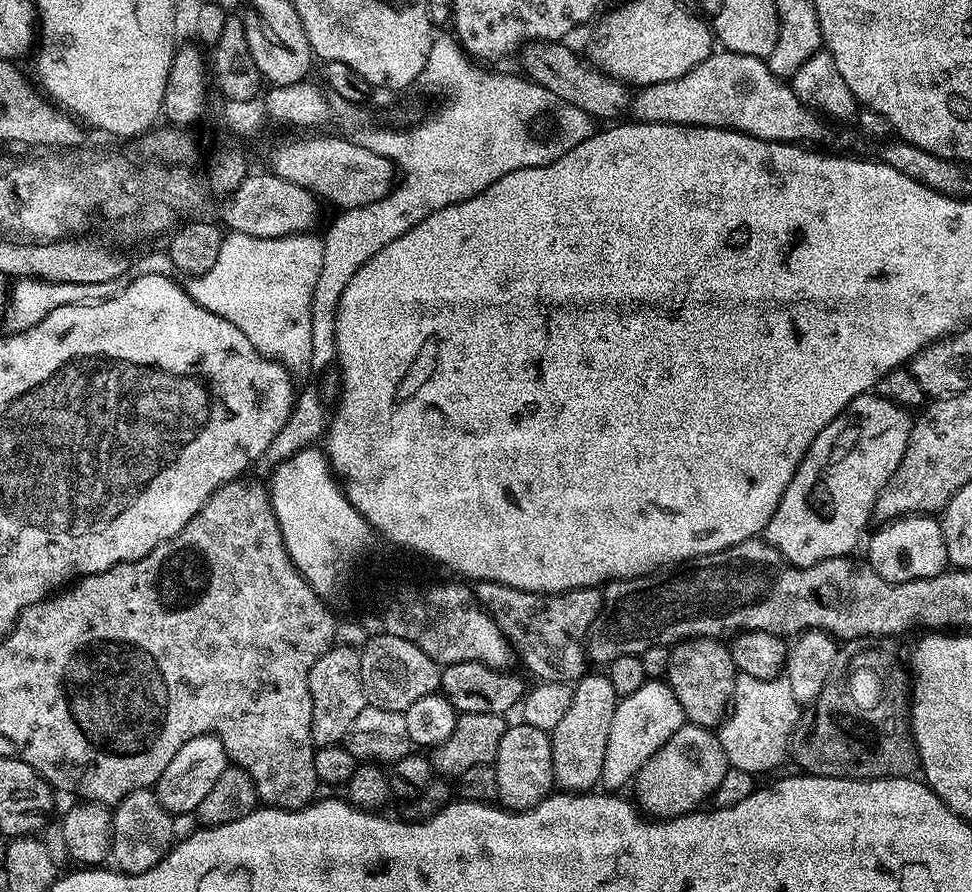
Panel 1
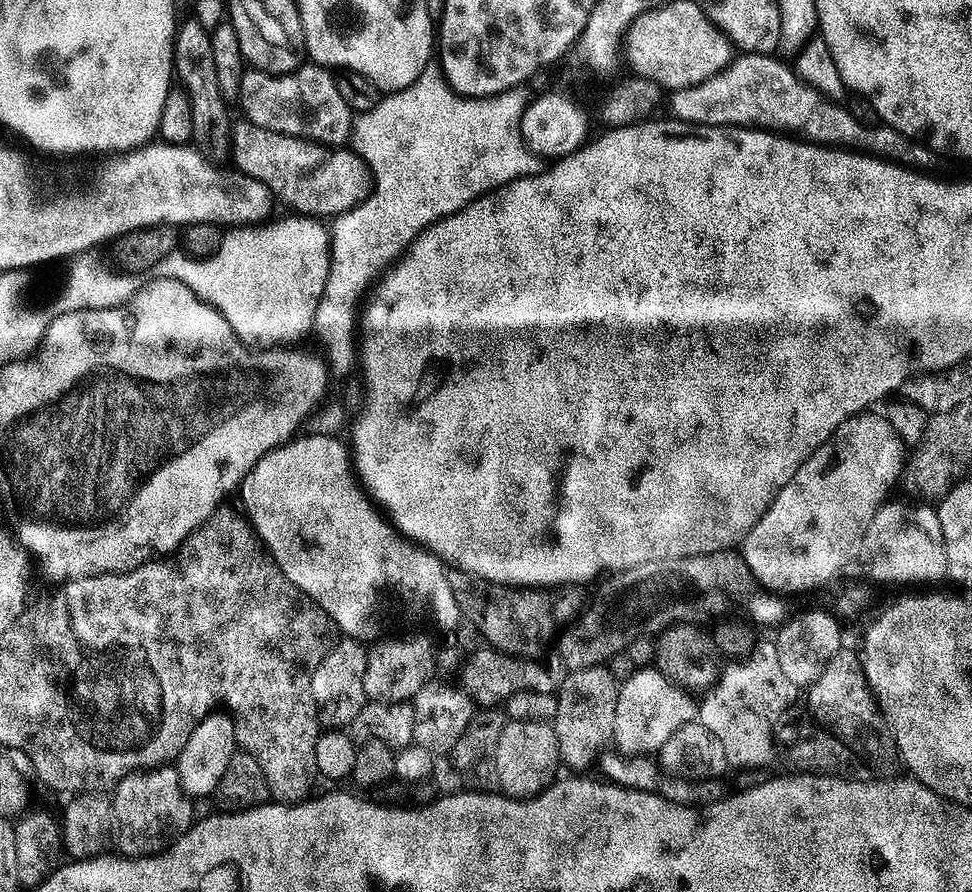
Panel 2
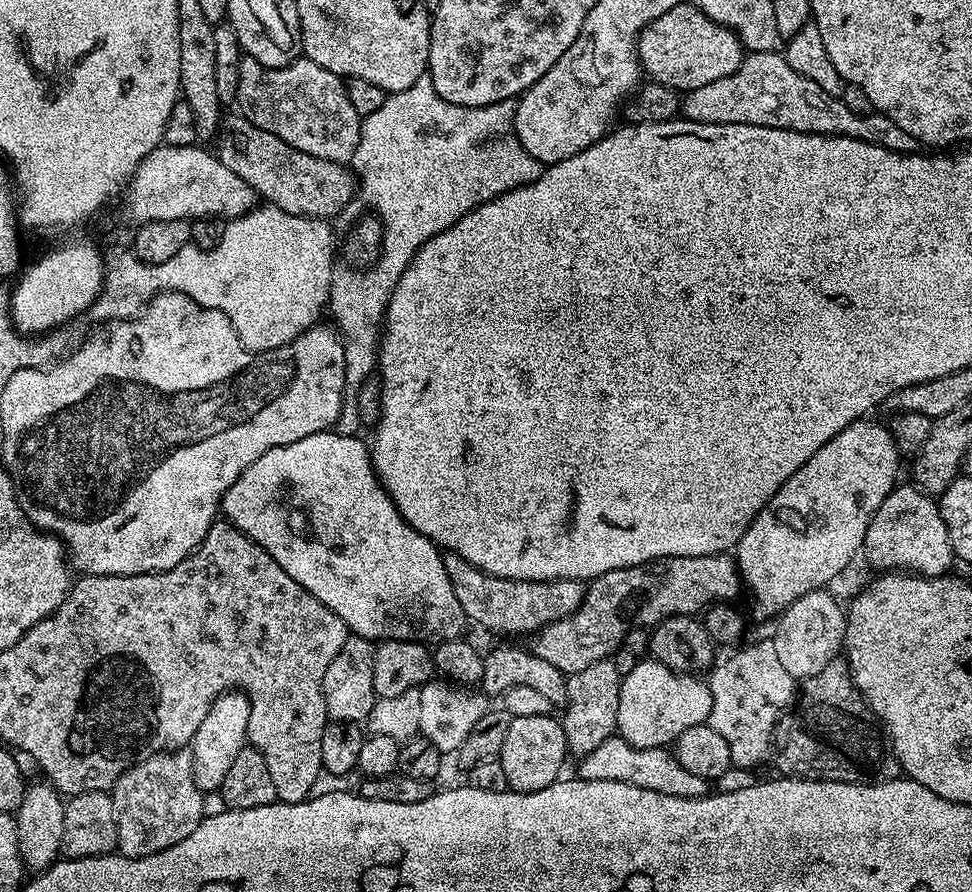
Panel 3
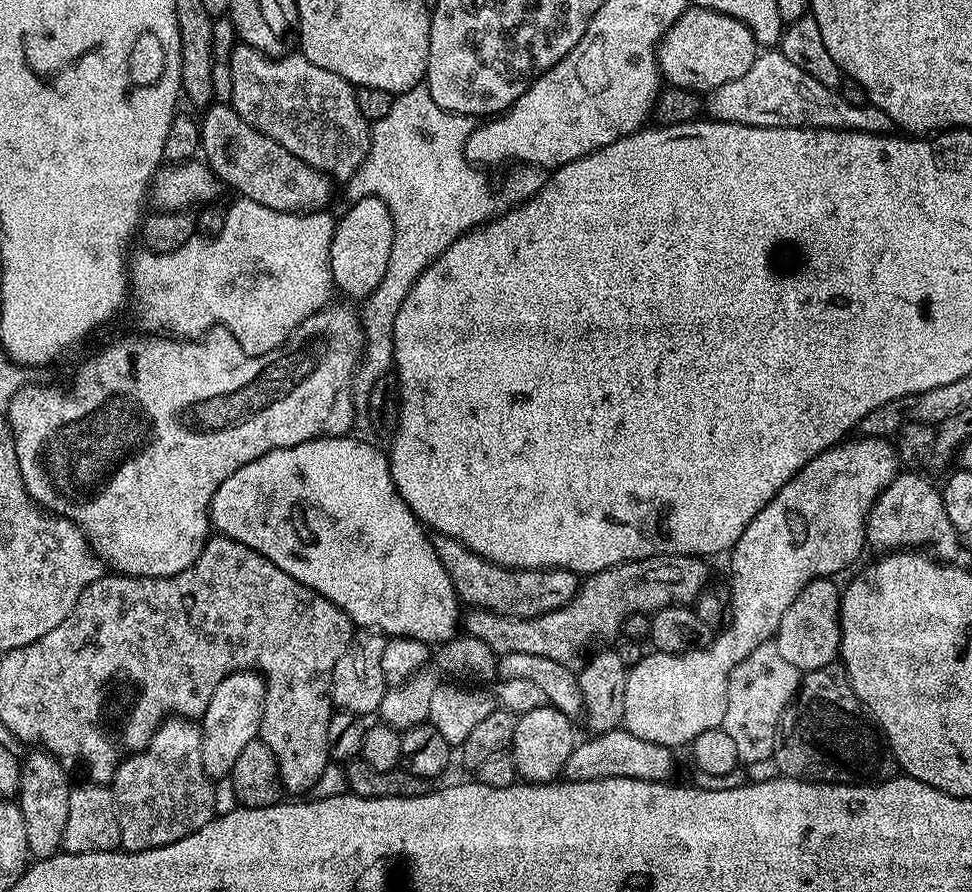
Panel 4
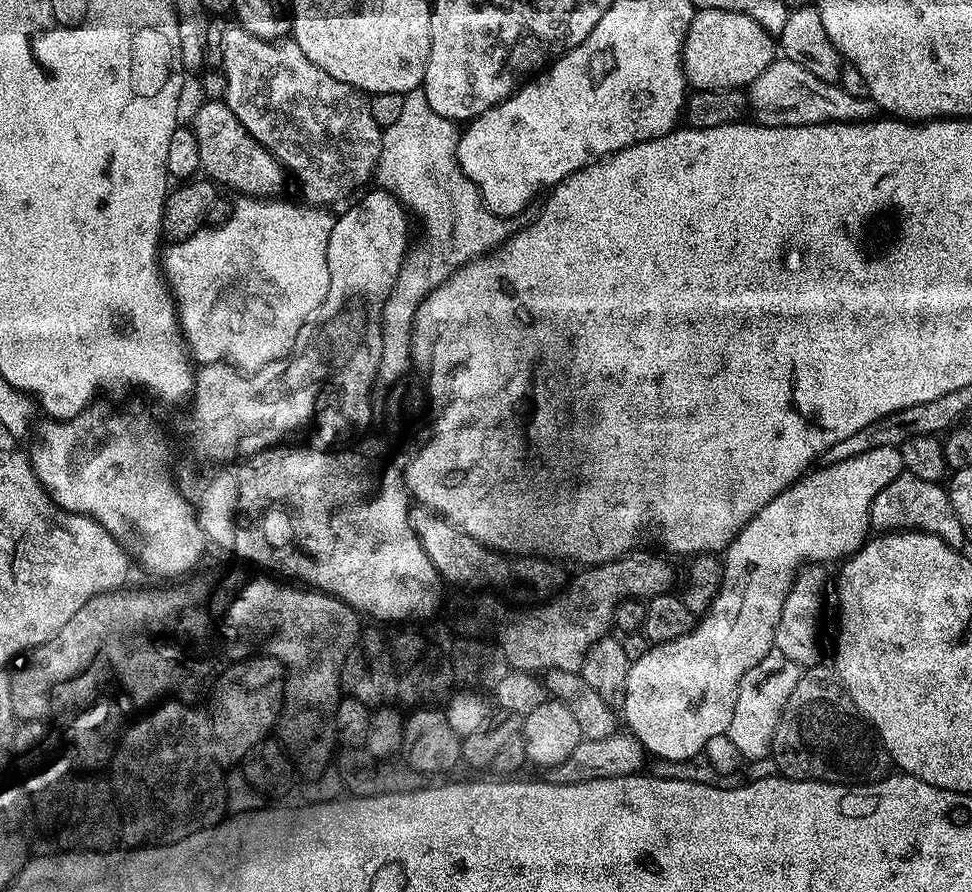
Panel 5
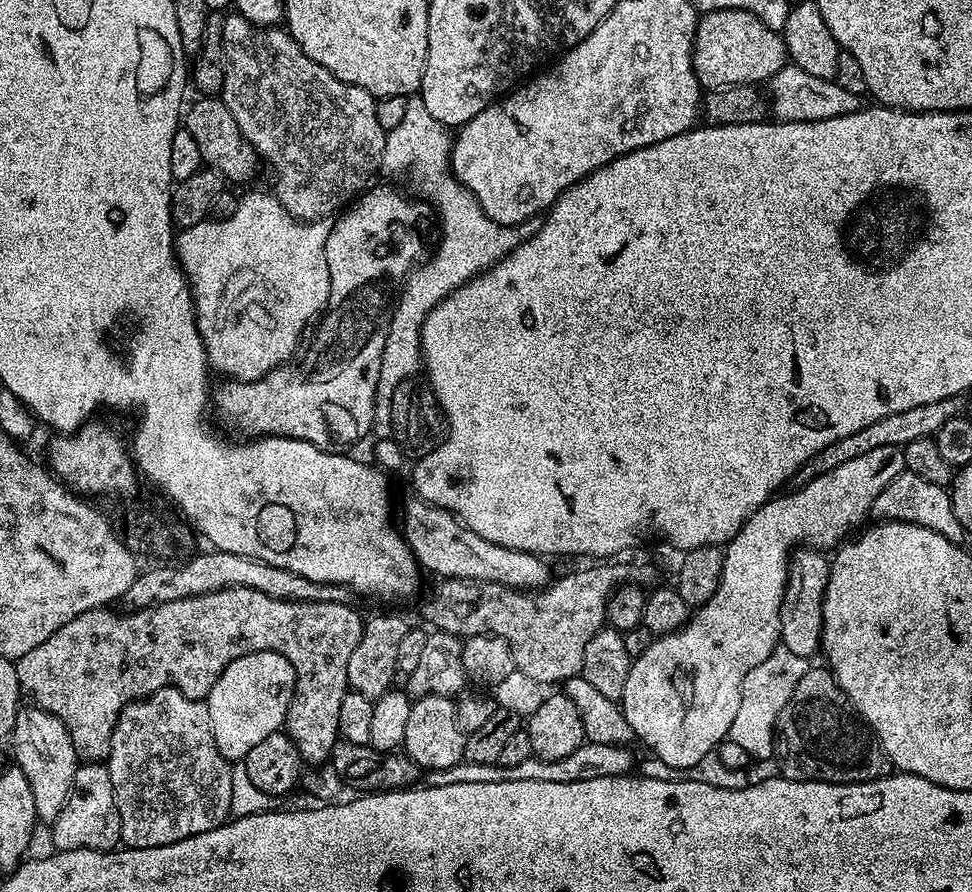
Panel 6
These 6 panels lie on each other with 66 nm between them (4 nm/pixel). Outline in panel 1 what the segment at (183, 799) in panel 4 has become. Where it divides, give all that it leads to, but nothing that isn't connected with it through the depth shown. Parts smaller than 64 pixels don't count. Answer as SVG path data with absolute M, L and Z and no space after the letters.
M139 788L125 796L112 812L111 863L115 871L126 874L142 874L150 866L158 866L166 853L174 847L173 813L165 810L152 788Z

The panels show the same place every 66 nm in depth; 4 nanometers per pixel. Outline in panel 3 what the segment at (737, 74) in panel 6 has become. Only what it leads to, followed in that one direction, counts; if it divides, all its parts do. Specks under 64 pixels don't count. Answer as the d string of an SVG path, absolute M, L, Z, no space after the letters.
M682 2L674 6L674 10L666 10L666 14L654 18L640 31L636 38L636 54L645 77L674 88L677 93L687 94L698 86L706 86L706 82L718 82L718 78L734 74L744 60L746 49L729 28L714 22L690 2Z

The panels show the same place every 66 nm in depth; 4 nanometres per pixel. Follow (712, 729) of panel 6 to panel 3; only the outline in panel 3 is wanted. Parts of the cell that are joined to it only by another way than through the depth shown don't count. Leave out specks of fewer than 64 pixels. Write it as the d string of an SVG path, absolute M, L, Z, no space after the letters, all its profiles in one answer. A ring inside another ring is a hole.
M861 418L834 434L834 438L830 438L806 466L797 470L774 498L770 498L734 549L743 583L752 587L762 607L783 609L802 598L802 594L828 586L839 572L847 570L848 563L861 555L870 518L874 518L878 506L882 506L884 499L897 487L896 471L900 468L900 460L902 453L896 449L891 431L885 425L883 428L875 424L872 418ZM655 658L641 659L634 666L634 670L630 670L630 674L626 674L620 682L617 733L635 748L662 748L671 745L683 732L690 730L690 726L705 723L712 712L712 689L705 681L703 684L700 680L703 679L670 670Z

